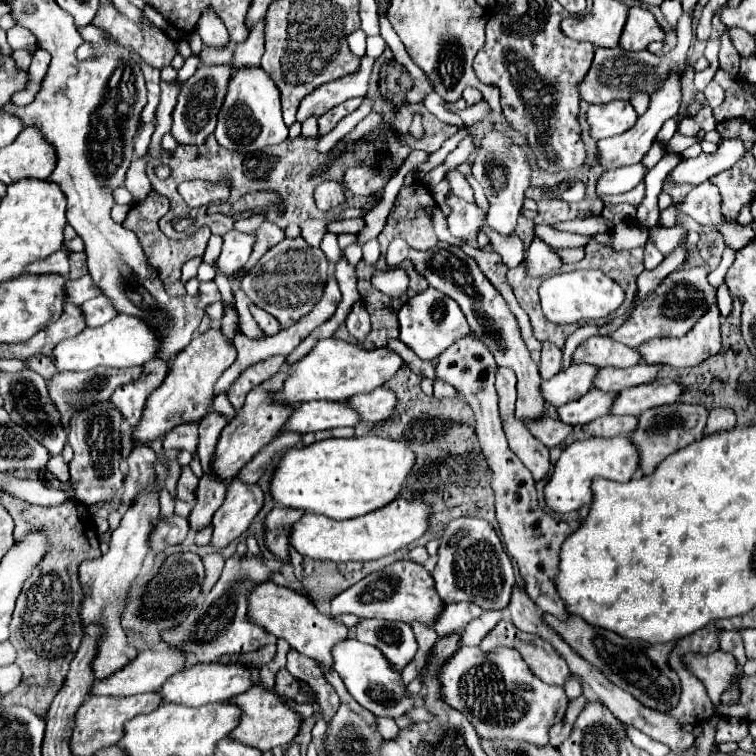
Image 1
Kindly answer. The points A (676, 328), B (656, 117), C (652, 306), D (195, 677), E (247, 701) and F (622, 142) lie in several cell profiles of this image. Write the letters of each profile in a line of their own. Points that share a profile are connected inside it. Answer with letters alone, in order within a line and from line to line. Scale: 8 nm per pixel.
A C
B F
D
E

